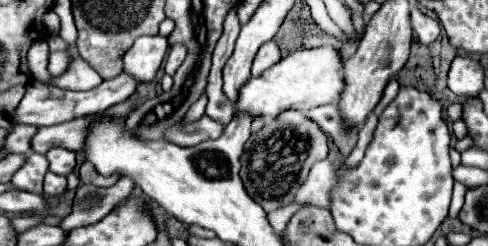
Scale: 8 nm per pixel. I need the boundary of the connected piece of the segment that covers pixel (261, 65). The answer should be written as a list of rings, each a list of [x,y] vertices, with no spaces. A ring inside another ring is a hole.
[[[271,40],[271,42],[267,42],[267,44],[263,44],[263,46],[259,48],[259,52],[257,52],[255,60],[253,60],[253,70],[251,70],[251,74],[253,74],[253,76],[259,76],[263,70],[267,70],[267,68],[271,68],[273,64],[277,64],[277,60],[281,60],[281,52],[279,52],[279,46]]]

